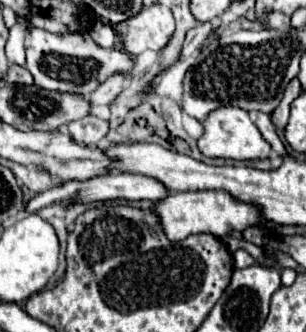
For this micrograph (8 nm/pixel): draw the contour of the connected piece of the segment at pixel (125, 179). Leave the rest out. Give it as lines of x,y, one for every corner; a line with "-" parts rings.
116,172
116,174
104,174
102,178
92,178
90,182
66,182
58,188
50,188
38,196
34,196
28,204
28,212
38,212
40,208
66,200
66,202
100,202
100,200
114,200
114,198
124,198
124,200
150,200
150,202
160,202
168,196
168,188
150,176
144,174
130,174
130,172

